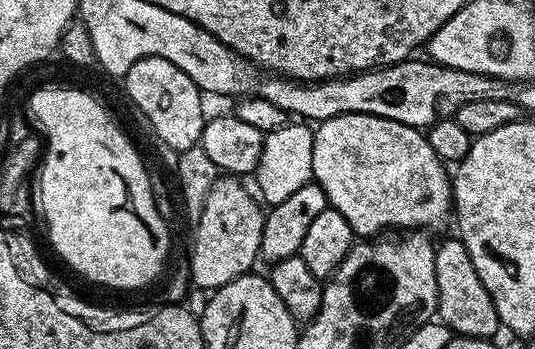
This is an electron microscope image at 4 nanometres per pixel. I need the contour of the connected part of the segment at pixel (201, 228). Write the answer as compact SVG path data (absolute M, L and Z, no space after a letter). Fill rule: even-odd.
M220 178L216 180L213 190L209 190L209 198L205 198L203 212L197 217L196 224L199 225L195 228L195 245L191 248L191 256L189 255L191 282L194 287L214 290L225 286L238 276L248 275L254 269L251 267L254 266L255 260L260 259L259 247L265 212L260 201L254 195L251 197L239 184L242 183L235 178Z

